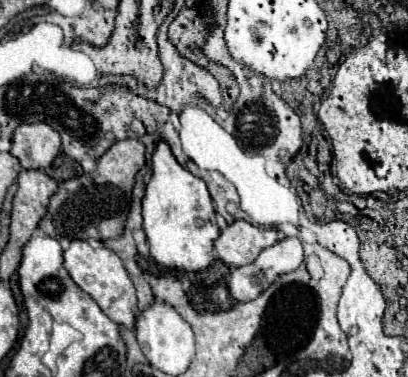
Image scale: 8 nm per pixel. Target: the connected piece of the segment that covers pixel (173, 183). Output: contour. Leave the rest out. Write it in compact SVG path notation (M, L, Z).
M158 136L156 148L152 152L152 176L146 184L142 198L144 232L150 246L150 256L166 268L182 270L204 270L214 260L212 244L220 234L216 224L216 212L212 208L212 198L208 194L206 182L200 176L190 174L174 158L168 142Z

